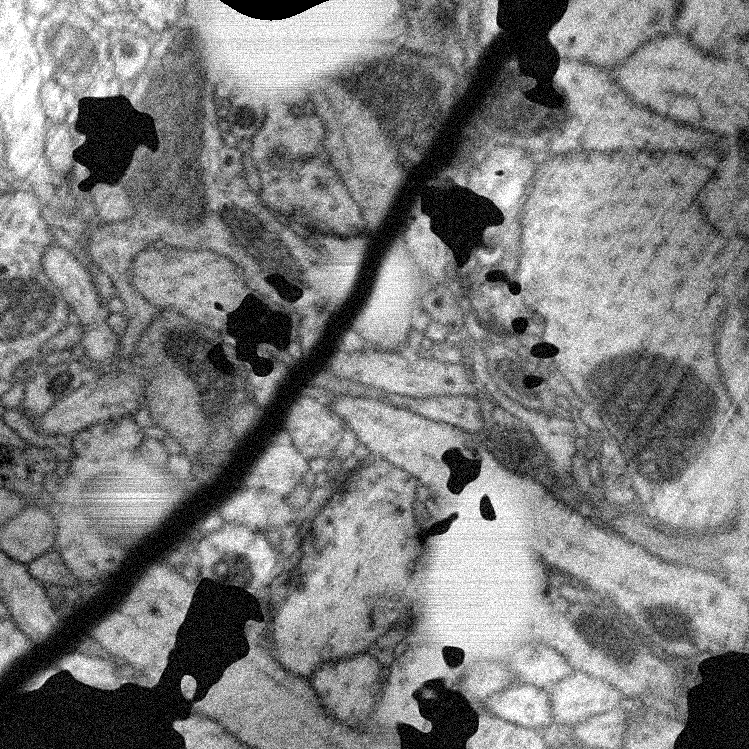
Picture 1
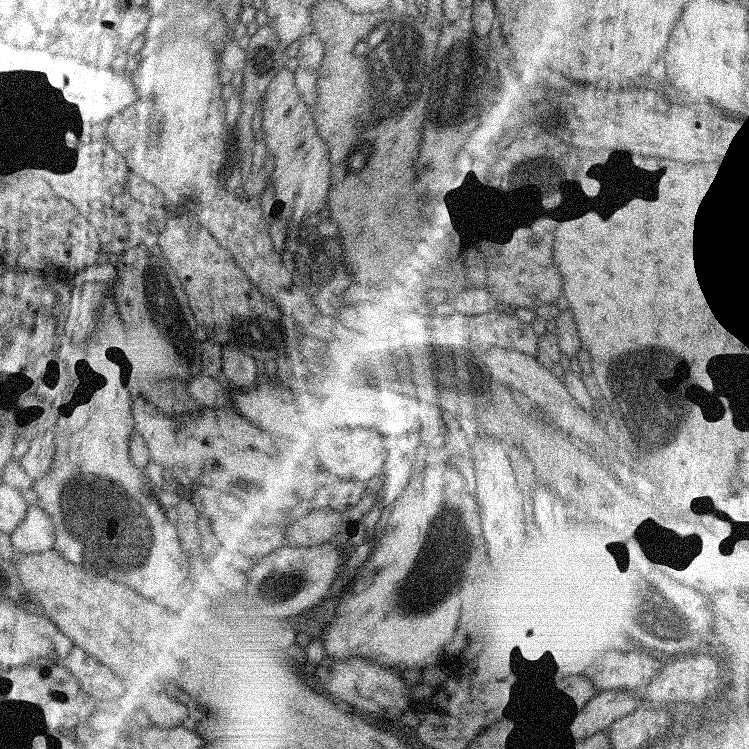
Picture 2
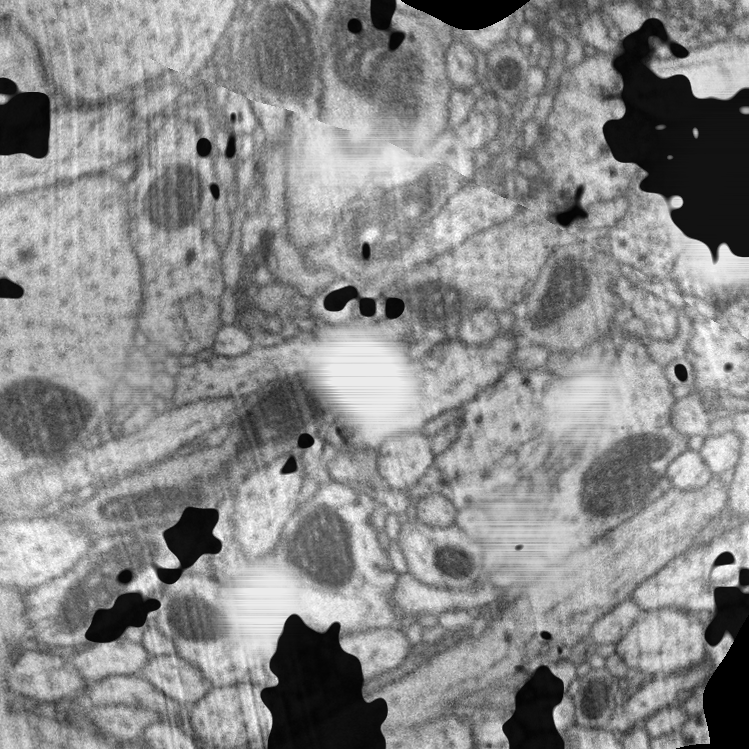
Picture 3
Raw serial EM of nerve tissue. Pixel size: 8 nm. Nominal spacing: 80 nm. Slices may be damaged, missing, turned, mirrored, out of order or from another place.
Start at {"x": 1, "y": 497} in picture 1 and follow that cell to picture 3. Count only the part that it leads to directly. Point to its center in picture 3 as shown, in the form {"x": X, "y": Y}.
{"x": 721, "y": 453}

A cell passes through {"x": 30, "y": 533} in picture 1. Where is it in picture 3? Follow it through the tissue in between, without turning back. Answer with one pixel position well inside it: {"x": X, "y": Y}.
{"x": 686, "y": 472}

